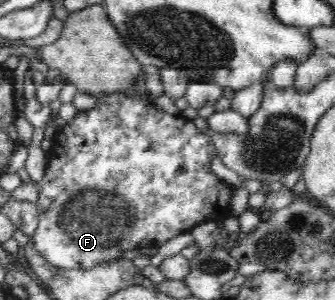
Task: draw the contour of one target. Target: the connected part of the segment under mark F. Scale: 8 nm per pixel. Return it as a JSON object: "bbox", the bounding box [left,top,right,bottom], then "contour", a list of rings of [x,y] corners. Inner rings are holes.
{"bbox":[31,87,231,269],"contour":[[[130,87],[126,91],[117,91],[109,96],[101,96],[99,98],[99,106],[93,110],[83,110],[75,116],[75,120],[71,124],[67,124],[65,128],[61,128],[59,136],[52,142],[52,148],[48,154],[48,166],[45,177],[41,183],[37,185],[37,208],[39,211],[39,222],[37,230],[31,235],[34,248],[41,253],[49,264],[61,267],[63,269],[91,269],[97,264],[103,262],[117,261],[121,258],[123,250],[135,250],[142,247],[155,247],[155,244],[161,244],[189,228],[193,228],[199,222],[209,222],[209,220],[225,220],[229,218],[229,202],[231,202],[231,188],[227,184],[223,184],[213,172],[211,172],[211,158],[218,156],[217,148],[213,145],[209,136],[201,134],[194,122],[182,118],[175,118],[168,112],[157,108],[156,104],[149,99],[149,91],[146,87],[135,89]]]}

